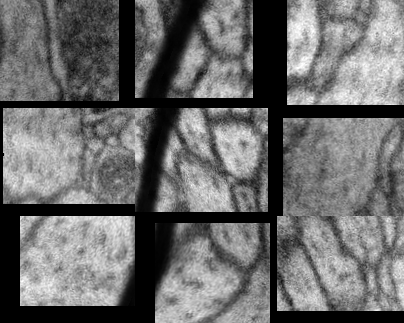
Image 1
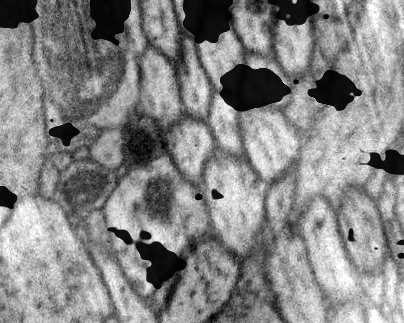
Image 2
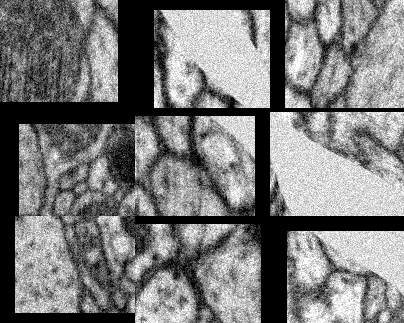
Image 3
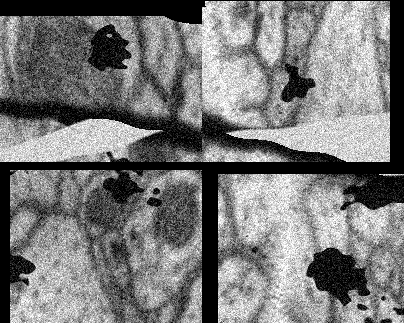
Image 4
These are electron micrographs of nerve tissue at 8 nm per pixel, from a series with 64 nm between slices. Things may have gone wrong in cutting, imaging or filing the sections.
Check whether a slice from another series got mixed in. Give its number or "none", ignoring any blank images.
none

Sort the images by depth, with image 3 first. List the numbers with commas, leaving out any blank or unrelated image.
3, 4, 2, 1

